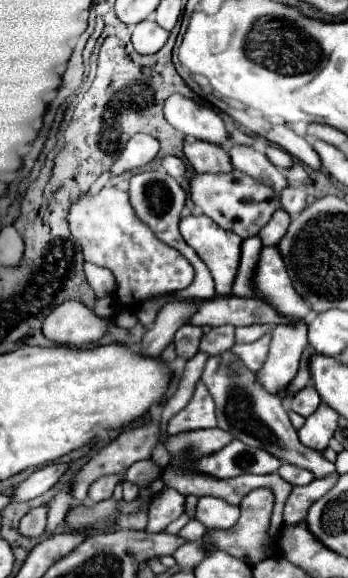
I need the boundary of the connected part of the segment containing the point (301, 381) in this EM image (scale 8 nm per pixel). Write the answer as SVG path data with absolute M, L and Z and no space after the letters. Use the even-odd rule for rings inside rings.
M305 348L303 356L301 356L299 372L297 372L295 378L288 385L287 398L292 397L297 391L304 388L310 380L311 374L309 374L309 362L311 362L311 356L313 356L313 350L311 350L311 348Z

